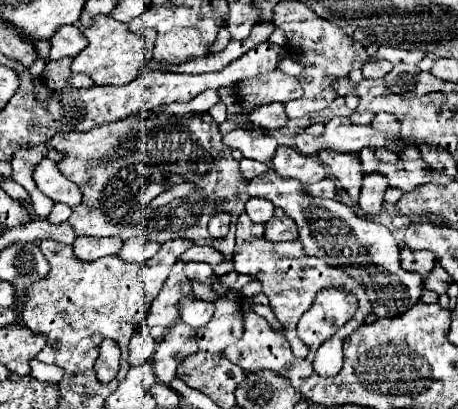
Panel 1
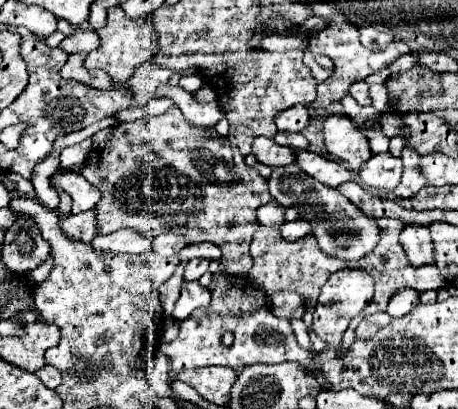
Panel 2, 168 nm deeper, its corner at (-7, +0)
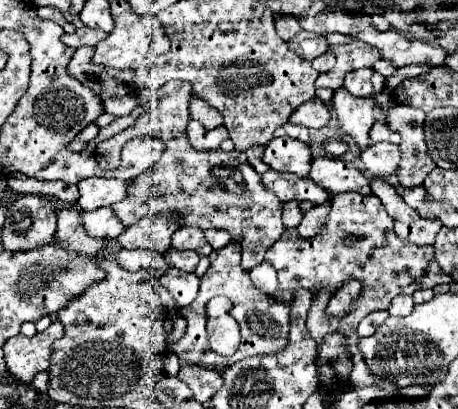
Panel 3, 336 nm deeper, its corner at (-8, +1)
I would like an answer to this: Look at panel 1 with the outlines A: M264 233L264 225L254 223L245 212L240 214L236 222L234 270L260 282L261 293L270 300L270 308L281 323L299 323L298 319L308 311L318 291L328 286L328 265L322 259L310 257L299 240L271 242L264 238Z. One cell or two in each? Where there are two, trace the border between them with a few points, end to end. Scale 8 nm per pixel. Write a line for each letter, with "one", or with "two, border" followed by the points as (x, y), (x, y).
A: one

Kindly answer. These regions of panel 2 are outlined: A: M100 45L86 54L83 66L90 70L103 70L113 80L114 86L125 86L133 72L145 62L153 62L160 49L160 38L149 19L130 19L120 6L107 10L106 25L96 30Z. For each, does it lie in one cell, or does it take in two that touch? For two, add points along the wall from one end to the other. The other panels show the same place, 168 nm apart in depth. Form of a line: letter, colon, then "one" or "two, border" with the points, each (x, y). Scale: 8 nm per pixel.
A: one

